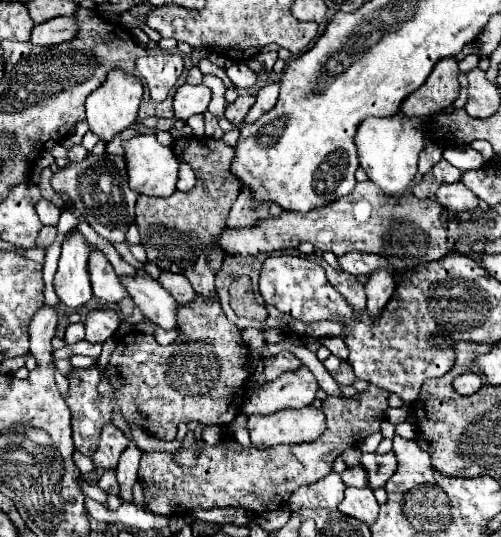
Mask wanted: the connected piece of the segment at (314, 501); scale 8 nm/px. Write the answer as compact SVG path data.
M330 472L324 480L298 488L288 500L290 510L298 508L328 508L336 510L336 506L344 500L346 484L340 482L340 472Z

